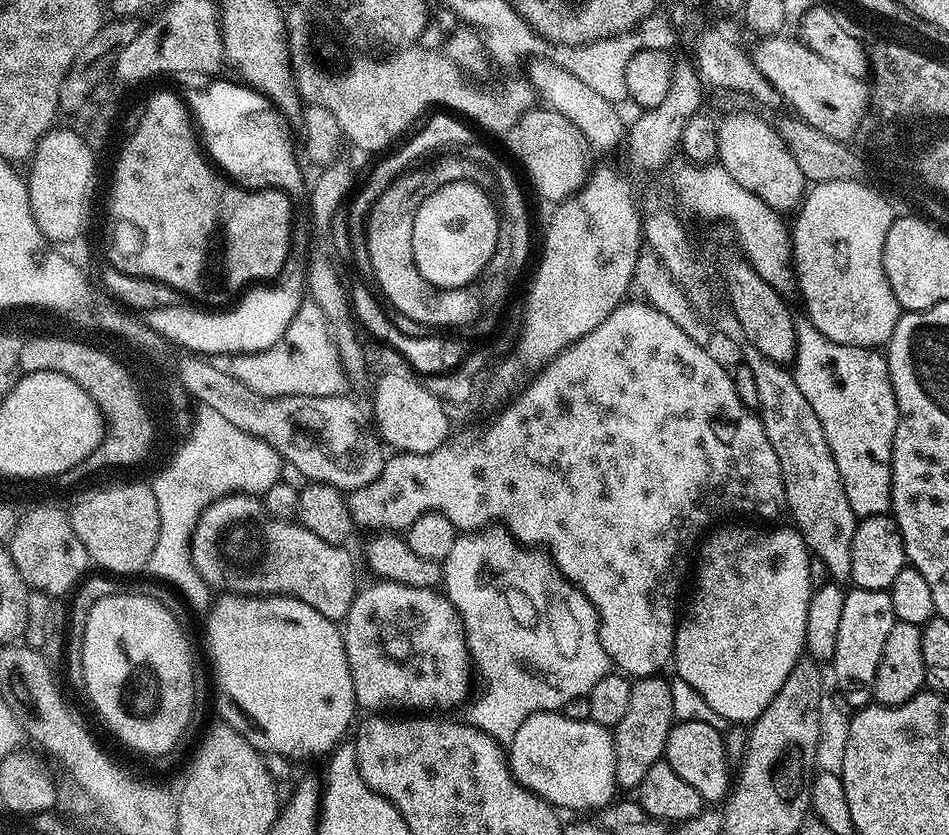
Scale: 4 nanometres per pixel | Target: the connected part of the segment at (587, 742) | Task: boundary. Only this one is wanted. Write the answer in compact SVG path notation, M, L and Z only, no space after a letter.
M563 711L536 712L518 726L518 734L510 741L506 755L512 777L557 810L599 810L613 803L617 795L613 733L590 719L570 720Z

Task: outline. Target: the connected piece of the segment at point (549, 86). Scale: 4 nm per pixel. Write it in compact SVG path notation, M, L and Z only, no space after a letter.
M538 58L529 63L529 70L526 78L530 85L536 89L539 95L551 109L561 113L568 118L572 124L577 126L583 133L591 153L595 155L606 154L612 151L626 134L626 124L617 110L619 108L613 101L610 101L595 93L586 82L581 82L574 74L570 74L565 68L558 67L548 58Z

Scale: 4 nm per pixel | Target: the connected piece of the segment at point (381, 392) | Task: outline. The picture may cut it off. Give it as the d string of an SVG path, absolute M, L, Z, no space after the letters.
M388 372L377 382L376 393L372 396L372 416L376 419L375 431L378 433L379 439L389 449L392 447L392 450L421 454L432 452L449 439L448 428L450 429L450 421L444 412L444 405L444 402L424 388L419 379L417 381L411 380L410 377L403 376L400 372Z

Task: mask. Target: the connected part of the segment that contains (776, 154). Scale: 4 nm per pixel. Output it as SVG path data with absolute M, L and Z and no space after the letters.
M728 116L717 123L716 138L718 163L738 186L746 186L750 194L758 194L766 206L781 214L788 214L791 208L799 209L806 195L806 181L773 125L771 128L760 116Z

